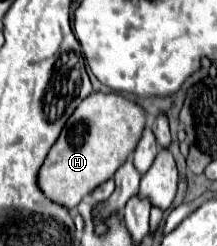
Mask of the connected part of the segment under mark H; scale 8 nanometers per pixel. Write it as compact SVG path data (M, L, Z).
M91 93L67 119L59 139L39 169L39 189L53 203L73 209L97 185L111 179L119 165L135 151L145 127L145 113L133 101L117 93Z

